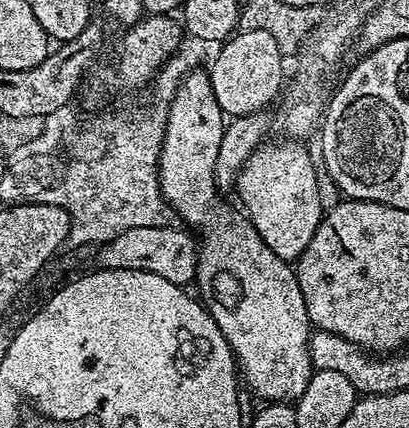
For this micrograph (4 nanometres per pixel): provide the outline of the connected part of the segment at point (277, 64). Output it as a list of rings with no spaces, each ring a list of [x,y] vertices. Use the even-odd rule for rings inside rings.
[[[239,30],[218,47],[215,59],[211,62],[209,73],[213,96],[223,109],[224,115],[232,119],[246,114],[259,114],[279,94],[283,86],[283,62],[285,55],[269,36],[260,30]]]

